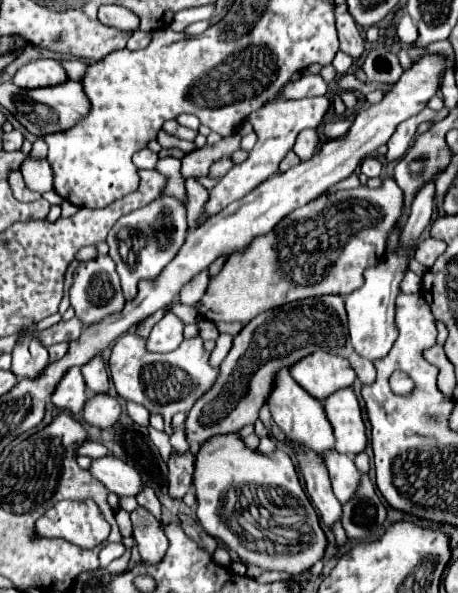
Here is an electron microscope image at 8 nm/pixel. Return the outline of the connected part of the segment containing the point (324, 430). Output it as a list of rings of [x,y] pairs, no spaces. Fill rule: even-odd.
[[[281,371],[281,375],[277,375],[277,385],[273,387],[273,393],[269,395],[269,411],[273,415],[273,421],[281,427],[281,431],[285,433],[287,439],[291,439],[293,449],[311,449],[315,451],[321,459],[325,457],[325,453],[335,449],[335,435],[333,435],[333,427],[329,425],[329,419],[325,415],[325,407],[321,401],[317,401],[315,397],[311,397],[305,389],[301,389],[301,385],[297,385],[297,381],[289,375],[289,371]]]

